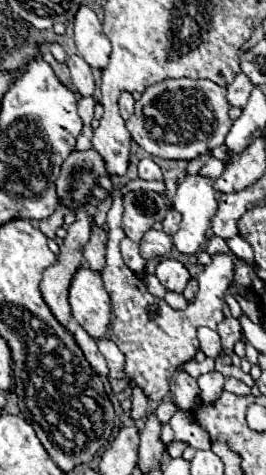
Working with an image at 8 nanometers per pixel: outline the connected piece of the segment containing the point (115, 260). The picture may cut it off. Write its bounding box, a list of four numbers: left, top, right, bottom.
[103,196,233,400]

